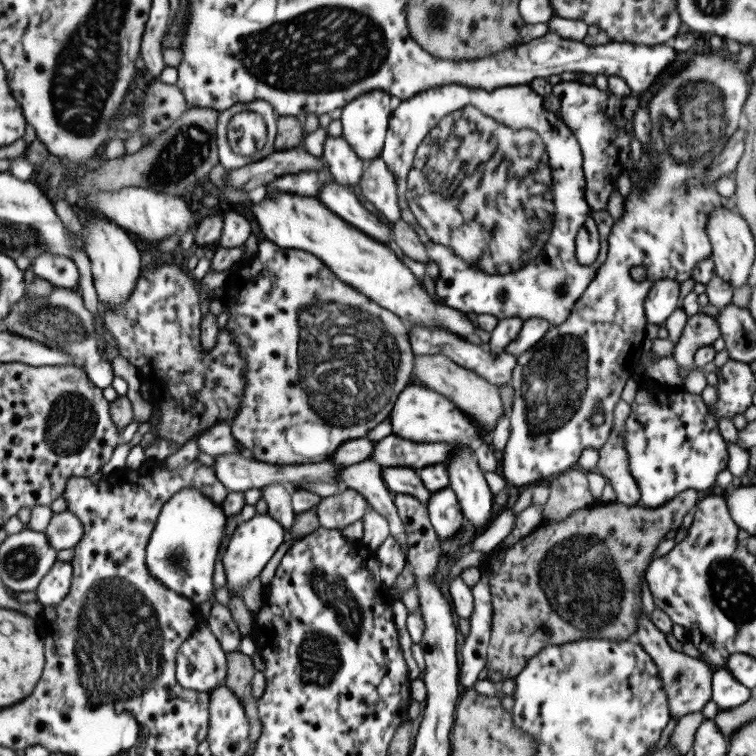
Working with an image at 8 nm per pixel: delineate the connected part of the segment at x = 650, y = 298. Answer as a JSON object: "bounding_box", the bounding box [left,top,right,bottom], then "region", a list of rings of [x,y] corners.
{"bounding_box":[645,278,680,326],"region":[[[663,278],[654,281],[645,300],[647,324],[662,326],[665,318],[678,308],[678,298],[680,289],[677,280]]]}

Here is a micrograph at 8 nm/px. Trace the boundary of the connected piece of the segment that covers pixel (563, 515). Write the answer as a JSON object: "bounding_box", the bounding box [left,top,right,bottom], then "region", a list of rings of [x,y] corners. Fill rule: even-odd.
{"bounding_box":[543,467,595,520],"region":[[[577,467],[560,473],[550,482],[550,496],[543,504],[543,520],[566,520],[576,510],[595,505],[589,490],[587,471]]]}

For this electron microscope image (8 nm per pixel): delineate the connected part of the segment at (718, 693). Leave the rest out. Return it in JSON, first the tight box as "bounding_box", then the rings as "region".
{"bounding_box":[711,667,751,710],"region":[[[726,667],[713,671],[711,700],[720,710],[736,708],[750,698],[751,689],[738,682]]]}

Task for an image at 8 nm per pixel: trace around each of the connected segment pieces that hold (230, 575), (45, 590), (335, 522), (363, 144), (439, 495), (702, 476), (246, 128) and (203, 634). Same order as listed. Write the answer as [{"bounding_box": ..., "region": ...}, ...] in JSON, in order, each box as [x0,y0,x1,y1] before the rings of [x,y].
[{"bounding_box":[222,513,284,596],"region":[[[257,513],[244,523],[237,526],[235,534],[230,538],[226,554],[222,558],[224,574],[226,575],[226,588],[229,592],[241,596],[247,584],[250,584],[256,576],[264,570],[264,566],[274,556],[280,544],[284,542],[284,527],[274,520],[268,513]]]},{"bounding_box":[37,559,72,606],"region":[[[57,559],[39,582],[37,600],[44,606],[60,604],[70,590],[72,575],[71,563]]]},{"bounding_box":[317,490,370,530],"region":[[[342,490],[336,496],[322,499],[317,506],[317,515],[322,527],[342,530],[345,526],[361,520],[370,508],[369,502],[354,490]]]},{"bounding_box":[340,90,393,163],"region":[[[383,90],[370,91],[351,100],[341,108],[340,120],[343,128],[341,137],[366,163],[378,158],[383,149],[389,118],[393,111],[390,108],[390,98],[391,96]]]},{"bounding_box":[426,487,466,540],"region":[[[449,487],[433,493],[426,506],[439,540],[452,538],[466,522],[456,494]]]},{"bounding_box":[624,385,728,508],"region":[[[640,385],[624,428],[630,474],[638,484],[641,506],[658,508],[689,489],[705,494],[714,487],[718,472],[727,468],[728,444],[701,395],[680,394],[660,400],[650,388]]]},{"bounding_box":[217,100,279,170],"region":[[[267,100],[236,103],[223,110],[217,117],[217,149],[219,163],[227,170],[236,170],[247,164],[262,160],[275,151],[279,115]]]},{"bounding_box":[174,621,227,694],"region":[[[200,621],[193,633],[180,645],[174,677],[182,688],[210,694],[225,684],[226,675],[227,656],[209,626]]]}]

